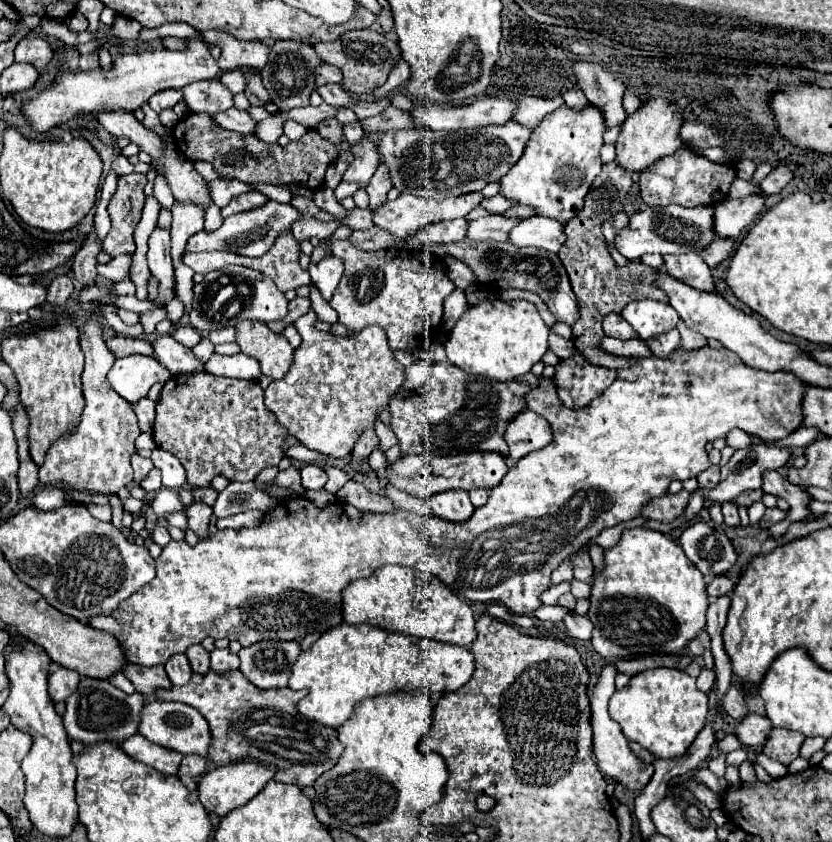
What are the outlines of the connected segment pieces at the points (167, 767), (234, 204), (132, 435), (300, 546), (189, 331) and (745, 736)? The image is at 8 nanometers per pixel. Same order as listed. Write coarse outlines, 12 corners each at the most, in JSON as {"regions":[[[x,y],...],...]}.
{"regions":[[[135,735],[121,749],[165,775],[177,775],[183,755]],[[261,191],[231,199],[231,203],[221,209],[223,217],[235,215],[239,211],[251,211],[263,207],[267,199]],[[83,327],[85,409],[51,445],[41,485],[115,495],[141,429],[107,381],[115,357]],[[727,349],[639,357],[467,523],[285,499],[169,541],[91,627],[163,665],[301,641],[383,565],[529,615],[551,573],[805,385]],[[177,327],[173,337],[185,347],[201,339],[193,327]],[[749,713],[735,735],[761,747],[771,733],[767,715]]]}

